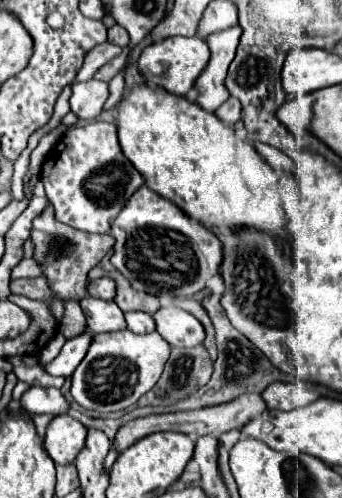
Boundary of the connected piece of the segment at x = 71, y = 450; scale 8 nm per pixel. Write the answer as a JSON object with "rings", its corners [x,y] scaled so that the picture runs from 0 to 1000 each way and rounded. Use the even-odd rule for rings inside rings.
{"rings":[[[202,831],[161,835],[132,863],[126,896],[161,932],[202,932],[249,896],[254,859]]]}

